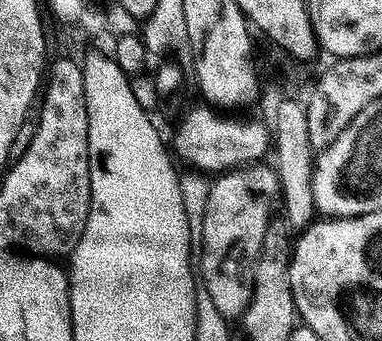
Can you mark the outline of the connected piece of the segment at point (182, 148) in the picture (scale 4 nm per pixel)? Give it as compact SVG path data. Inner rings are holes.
M200 104L200 107L198 107L197 110L190 111L189 114L181 120L180 127L178 127L176 130L176 150L174 146L174 154L175 157L179 159L181 163L183 163L182 161L184 161L185 164L188 165L187 169L189 171L199 172L200 174L205 176L220 176L223 175L225 172L236 171L239 170L241 167L248 167L250 165L259 163L261 160L267 159L264 157L266 157L267 154L270 154L270 151L273 149L273 146L274 134L273 131L270 129L269 123L267 126L267 124L264 122L239 122L239 120L236 119L236 116L225 116L223 113L221 113L221 111L207 104Z

